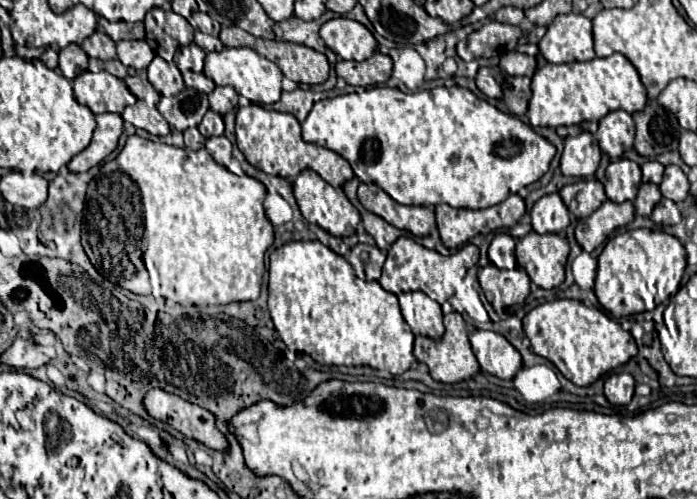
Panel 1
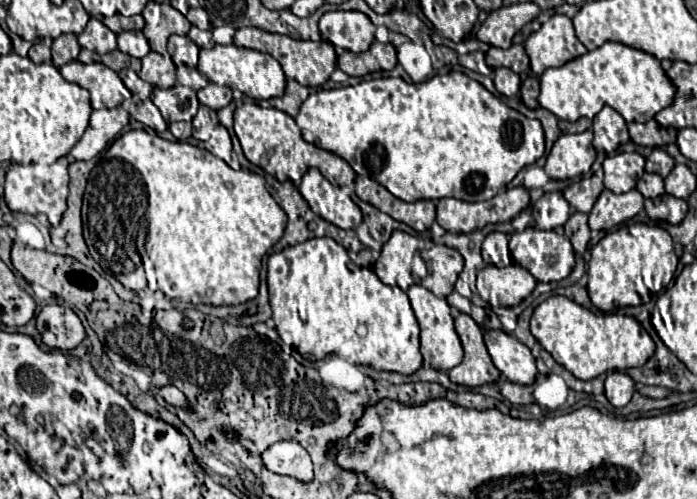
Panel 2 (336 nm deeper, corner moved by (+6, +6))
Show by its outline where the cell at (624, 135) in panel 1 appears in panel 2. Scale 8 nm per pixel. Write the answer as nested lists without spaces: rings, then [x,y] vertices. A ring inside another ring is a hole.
[[[605,106],[593,118],[593,132],[595,132],[595,140],[593,140],[595,150],[603,150],[607,154],[613,154],[621,144],[629,142],[627,122],[611,106]]]

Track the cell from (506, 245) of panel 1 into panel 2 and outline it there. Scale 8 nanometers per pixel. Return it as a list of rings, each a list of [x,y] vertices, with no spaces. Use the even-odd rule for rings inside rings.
[[[491,232],[485,238],[481,247],[484,262],[494,264],[499,268],[507,267],[512,263],[509,250],[508,236],[501,232]]]

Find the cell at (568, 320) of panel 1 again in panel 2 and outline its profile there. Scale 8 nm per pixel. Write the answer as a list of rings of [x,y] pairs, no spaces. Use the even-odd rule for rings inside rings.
[[[551,296],[543,300],[531,316],[531,334],[561,366],[575,378],[591,380],[611,370],[627,370],[643,366],[655,352],[651,336],[631,316],[595,314],[567,296]]]

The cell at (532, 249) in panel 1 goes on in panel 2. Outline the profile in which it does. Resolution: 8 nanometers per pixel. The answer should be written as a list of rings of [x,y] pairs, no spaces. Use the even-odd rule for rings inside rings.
[[[525,228],[523,232],[513,232],[509,238],[509,250],[511,250],[513,260],[519,266],[527,268],[539,282],[559,282],[569,276],[575,264],[571,242],[567,240],[567,236],[557,234],[555,230],[543,232],[537,228]]]

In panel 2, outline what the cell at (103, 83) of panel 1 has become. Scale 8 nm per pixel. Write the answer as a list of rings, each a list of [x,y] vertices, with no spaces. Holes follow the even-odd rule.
[[[73,60],[59,68],[63,78],[69,82],[79,84],[81,88],[89,90],[91,94],[91,106],[95,110],[99,108],[117,108],[123,100],[131,98],[131,92],[125,88],[117,72],[107,68],[105,64],[93,62],[83,64],[79,60]]]

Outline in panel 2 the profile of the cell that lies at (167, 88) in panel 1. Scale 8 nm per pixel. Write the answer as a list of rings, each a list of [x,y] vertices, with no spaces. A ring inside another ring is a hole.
[[[149,52],[143,58],[143,68],[141,68],[139,76],[141,76],[141,80],[145,80],[157,88],[171,88],[177,84],[175,64],[173,64],[169,54]]]

